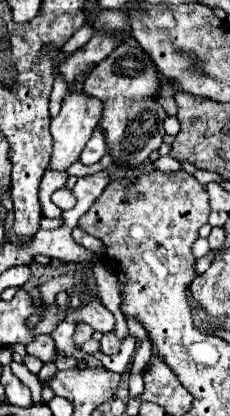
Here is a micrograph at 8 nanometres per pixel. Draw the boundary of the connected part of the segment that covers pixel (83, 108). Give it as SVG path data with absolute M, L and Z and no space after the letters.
M72 92L64 98L62 102L62 110L56 118L52 118L50 124L50 132L52 132L52 140L54 140L54 150L52 150L52 158L48 164L48 170L68 170L82 154L86 142L90 140L92 132L96 130L98 122L100 122L100 100L90 98L82 92Z

